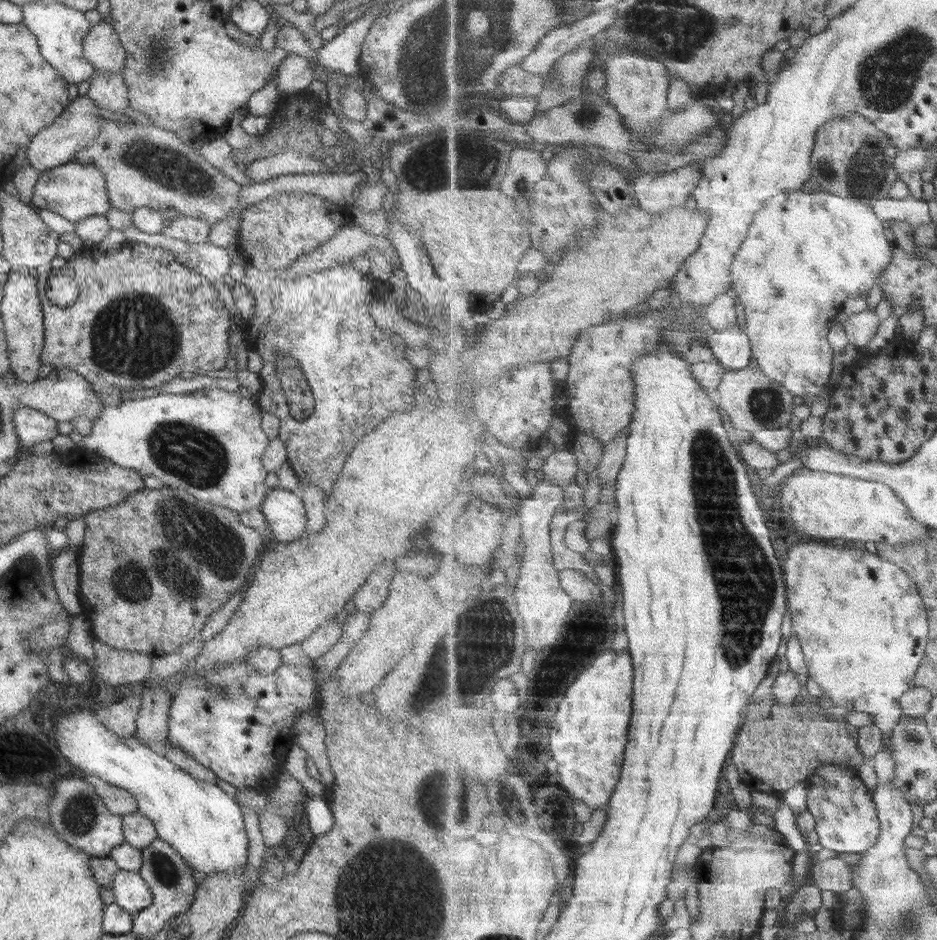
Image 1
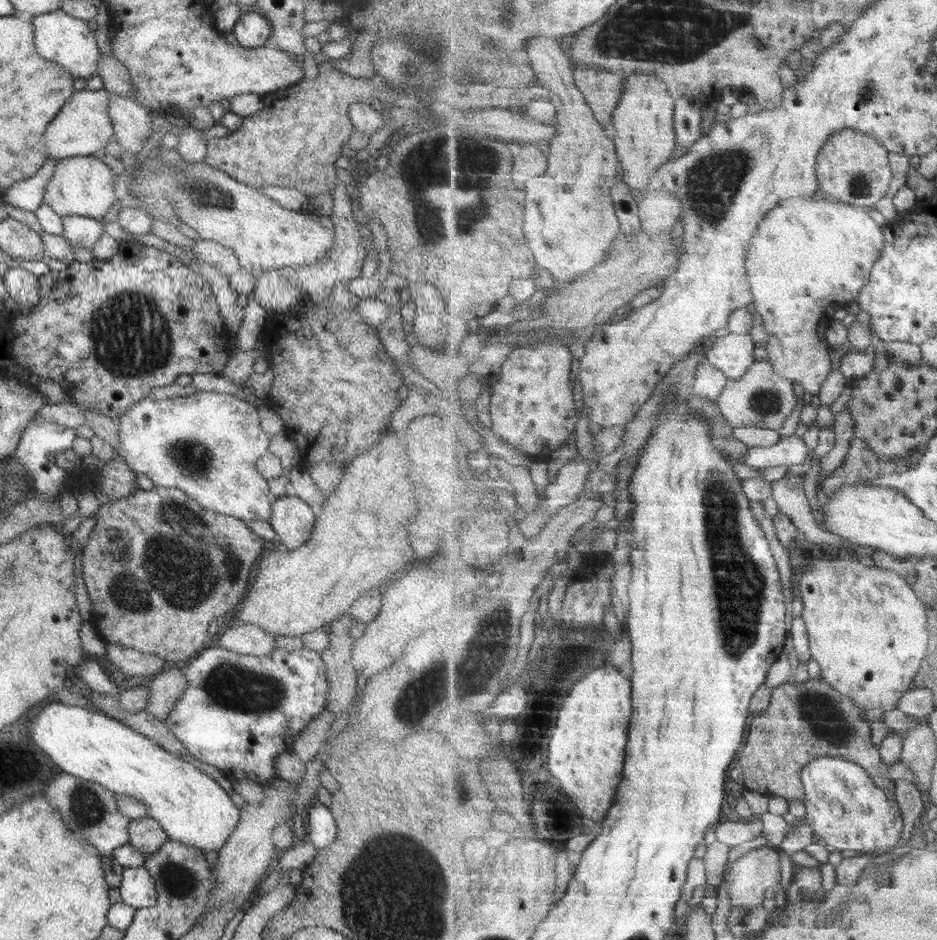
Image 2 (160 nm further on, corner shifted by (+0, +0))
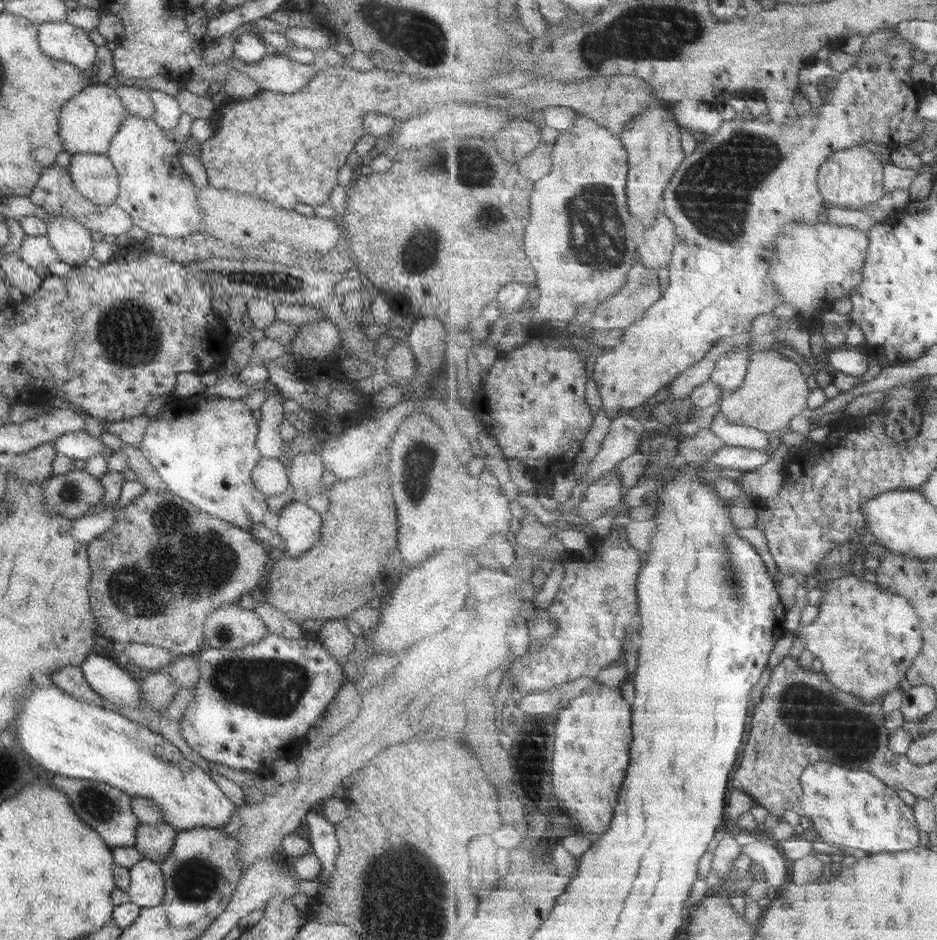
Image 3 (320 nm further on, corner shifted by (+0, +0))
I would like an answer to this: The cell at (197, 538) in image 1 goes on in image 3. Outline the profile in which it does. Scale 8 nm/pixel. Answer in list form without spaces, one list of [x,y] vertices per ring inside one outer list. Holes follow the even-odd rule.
[[[154,490],[143,491],[133,502],[127,506],[123,506],[116,512],[116,517],[112,528],[100,534],[94,540],[87,543],[86,554],[88,563],[92,572],[88,582],[88,595],[90,600],[90,607],[92,608],[94,619],[97,623],[97,632],[99,636],[111,638],[117,636],[117,642],[139,642],[139,644],[152,644],[159,646],[162,649],[168,650],[172,656],[197,654],[203,647],[204,639],[202,638],[202,624],[205,617],[217,607],[228,605],[231,603],[238,603],[239,598],[243,594],[249,592],[257,592],[262,585],[267,570],[269,569],[270,559],[268,557],[267,547],[260,544],[247,530],[240,529],[232,523],[222,521],[221,519],[212,517],[210,514],[201,512],[186,500],[179,498],[171,491],[162,493]]]

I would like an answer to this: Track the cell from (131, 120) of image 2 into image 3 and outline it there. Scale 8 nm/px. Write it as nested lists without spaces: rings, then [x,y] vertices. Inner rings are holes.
[[[128,114],[113,135],[105,155],[118,174],[118,195],[114,203],[130,218],[133,226],[148,235],[172,239],[197,232],[203,234],[199,190],[181,168],[178,144],[167,140],[166,134],[153,120]]]

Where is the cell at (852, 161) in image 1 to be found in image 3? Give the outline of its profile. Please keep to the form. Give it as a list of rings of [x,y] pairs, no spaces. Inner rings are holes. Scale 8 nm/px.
[[[859,145],[838,150],[820,168],[818,185],[825,202],[837,208],[861,211],[868,204],[881,200],[887,191],[884,185],[884,166],[877,154]]]

